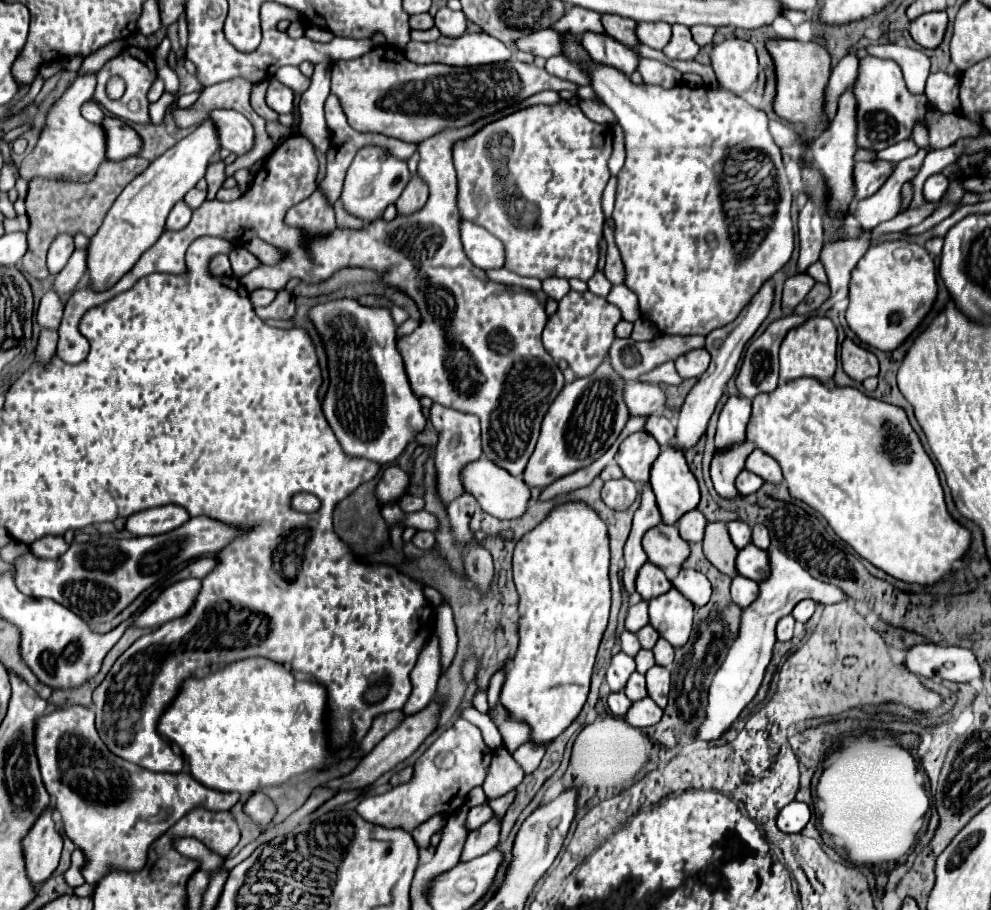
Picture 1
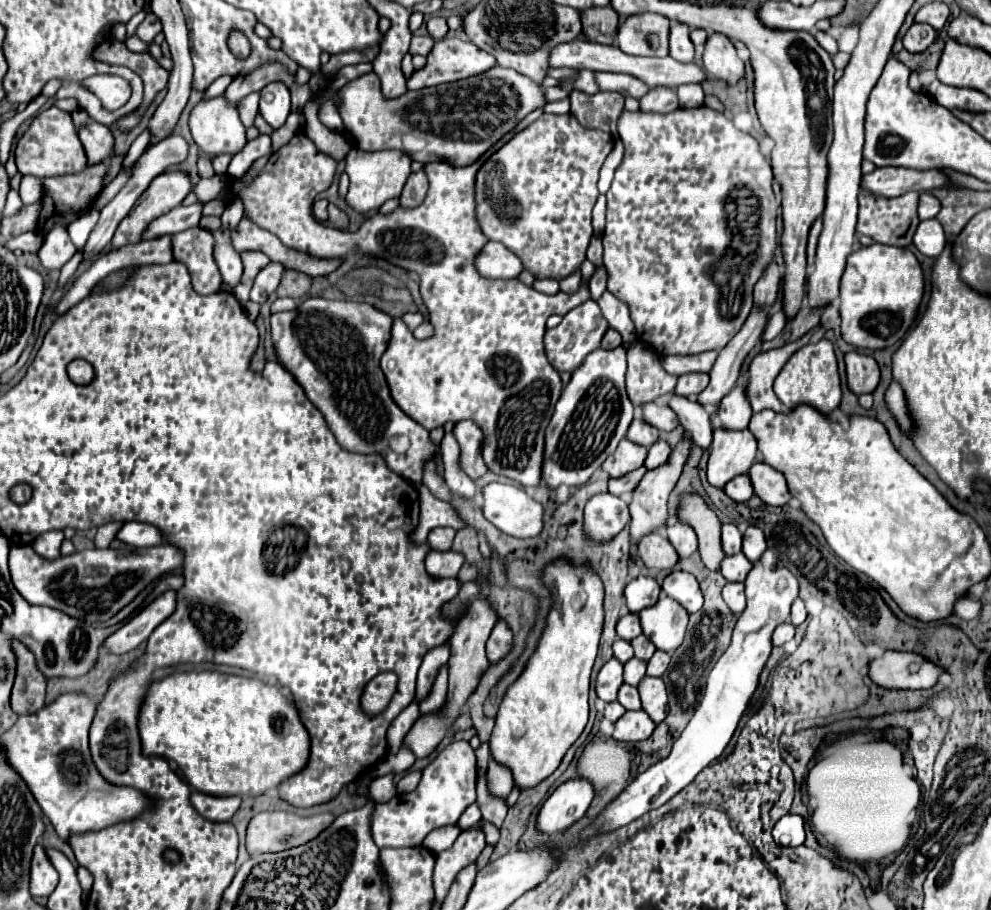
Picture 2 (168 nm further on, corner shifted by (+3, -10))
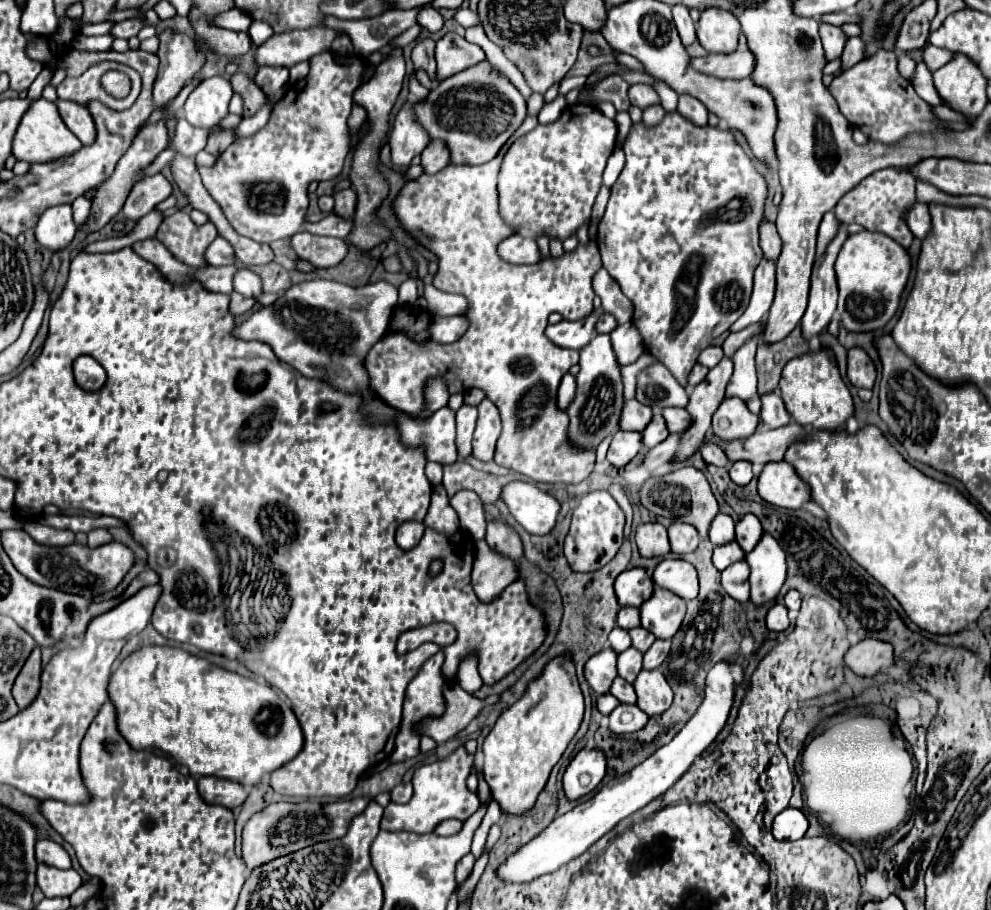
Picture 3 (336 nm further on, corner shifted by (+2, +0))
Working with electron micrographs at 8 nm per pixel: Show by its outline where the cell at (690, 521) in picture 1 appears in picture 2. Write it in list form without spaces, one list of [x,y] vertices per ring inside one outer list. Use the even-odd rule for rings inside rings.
[[[677,522],[673,526],[667,528],[667,538],[673,544],[675,552],[683,558],[683,556],[691,556],[697,550],[697,536],[693,532],[691,526]]]

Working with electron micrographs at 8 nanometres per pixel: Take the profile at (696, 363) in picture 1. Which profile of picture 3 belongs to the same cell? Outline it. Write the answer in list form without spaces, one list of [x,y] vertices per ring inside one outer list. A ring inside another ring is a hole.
[[[696,364],[692,370],[690,370],[690,376],[688,376],[688,392],[692,392],[694,390],[694,386],[702,380],[702,378],[706,378],[706,374],[708,374],[708,368],[706,366],[702,366],[702,364]]]

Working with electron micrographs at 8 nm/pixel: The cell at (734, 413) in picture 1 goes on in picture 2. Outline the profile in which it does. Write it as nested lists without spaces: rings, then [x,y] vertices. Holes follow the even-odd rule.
[[[737,384],[723,400],[721,400],[721,406],[719,406],[719,422],[723,428],[729,428],[729,430],[745,430],[749,420],[751,420],[751,406],[749,406],[749,400],[745,398],[745,384]]]

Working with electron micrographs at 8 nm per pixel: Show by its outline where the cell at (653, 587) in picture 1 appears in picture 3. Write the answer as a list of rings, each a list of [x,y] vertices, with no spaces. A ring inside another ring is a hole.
[[[644,568],[624,570],[614,584],[620,606],[640,606],[654,592],[654,582]]]

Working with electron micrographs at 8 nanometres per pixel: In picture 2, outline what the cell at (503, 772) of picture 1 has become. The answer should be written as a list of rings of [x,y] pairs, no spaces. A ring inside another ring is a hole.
[[[481,776],[477,782],[477,802],[479,802],[479,808],[483,812],[483,818],[487,822],[491,822],[495,828],[501,828],[505,814],[507,814],[507,804],[505,804],[505,800],[489,796],[485,776]]]

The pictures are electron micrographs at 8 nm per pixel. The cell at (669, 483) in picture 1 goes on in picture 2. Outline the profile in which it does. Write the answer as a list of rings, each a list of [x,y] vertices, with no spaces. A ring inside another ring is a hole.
[[[659,440],[659,442],[655,442],[655,444],[649,448],[649,454],[647,454],[647,458],[645,458],[645,466],[647,466],[649,470],[653,470],[655,466],[661,466],[661,464],[669,458],[669,454],[671,454],[671,446],[669,446],[665,440]]]

